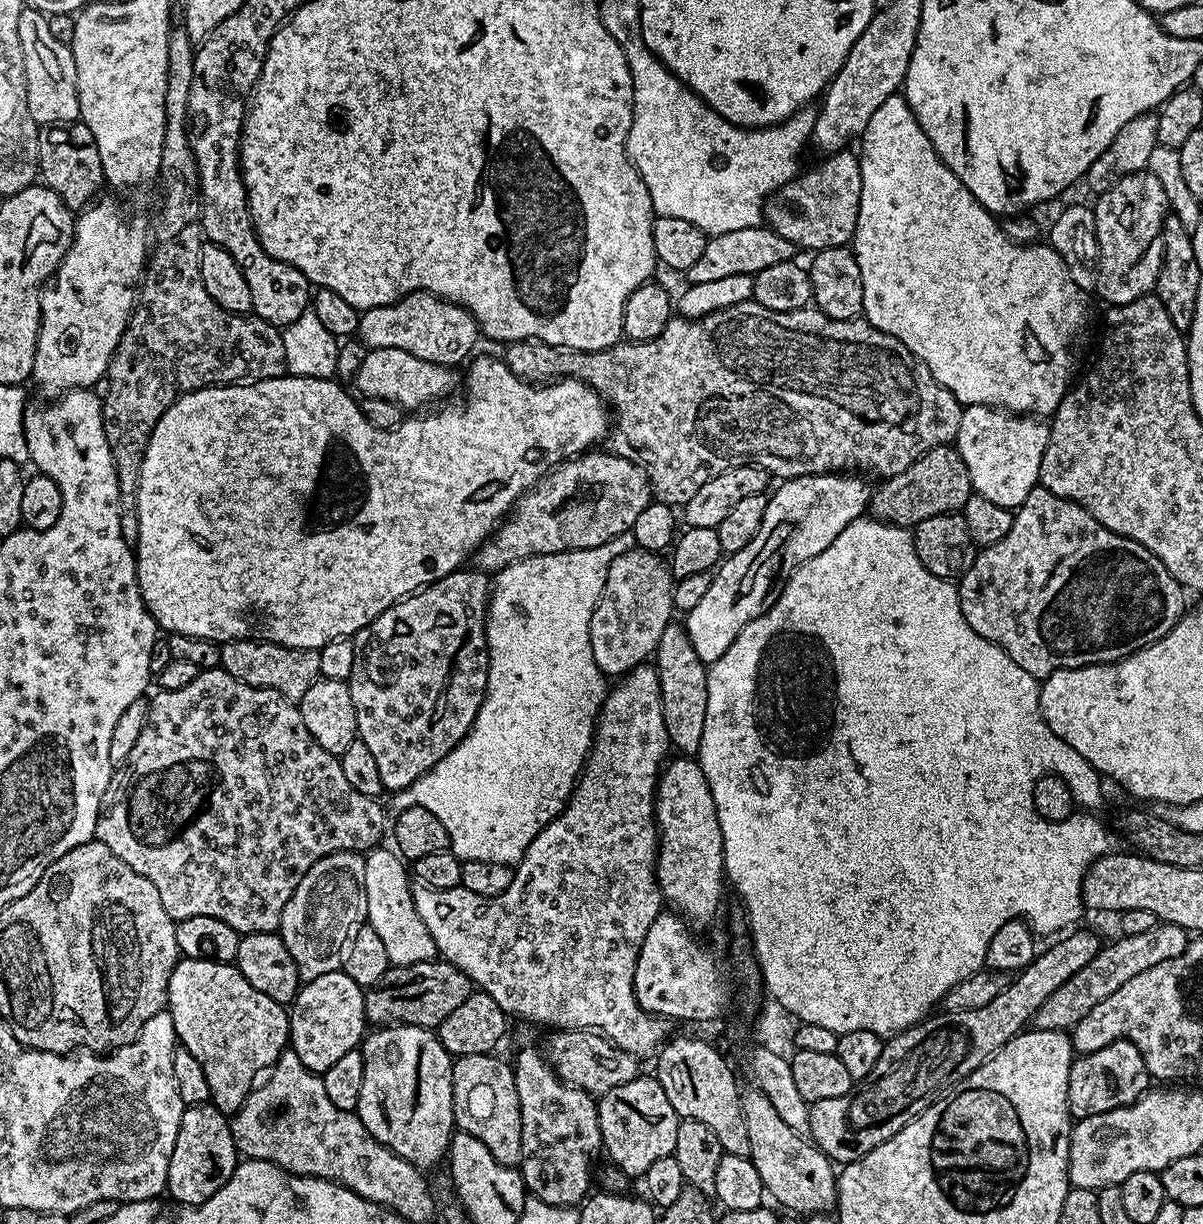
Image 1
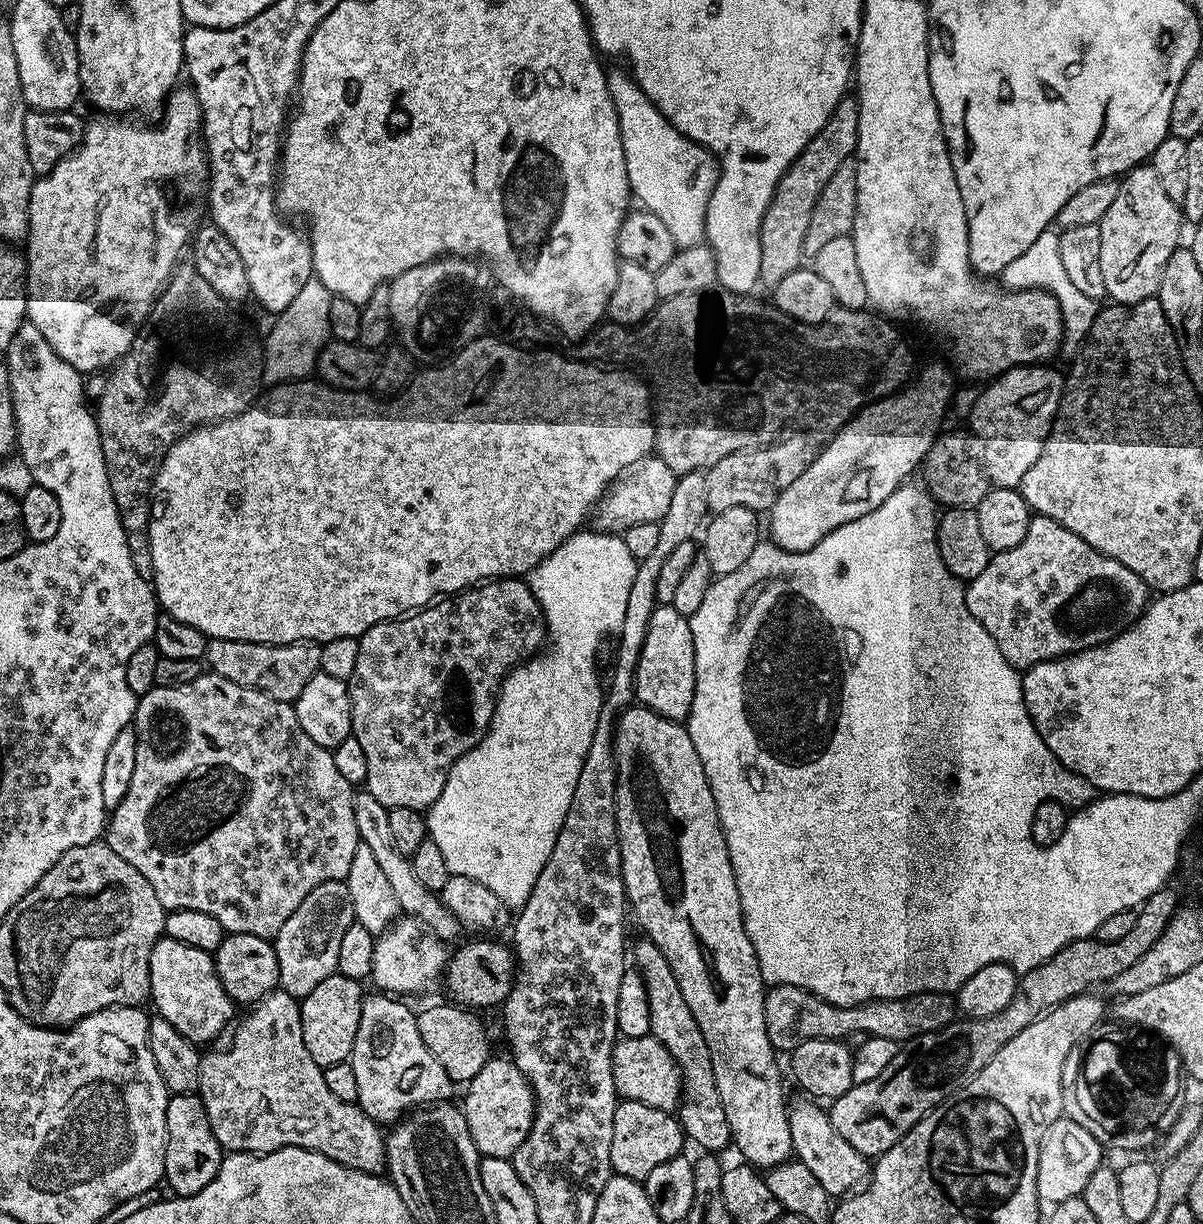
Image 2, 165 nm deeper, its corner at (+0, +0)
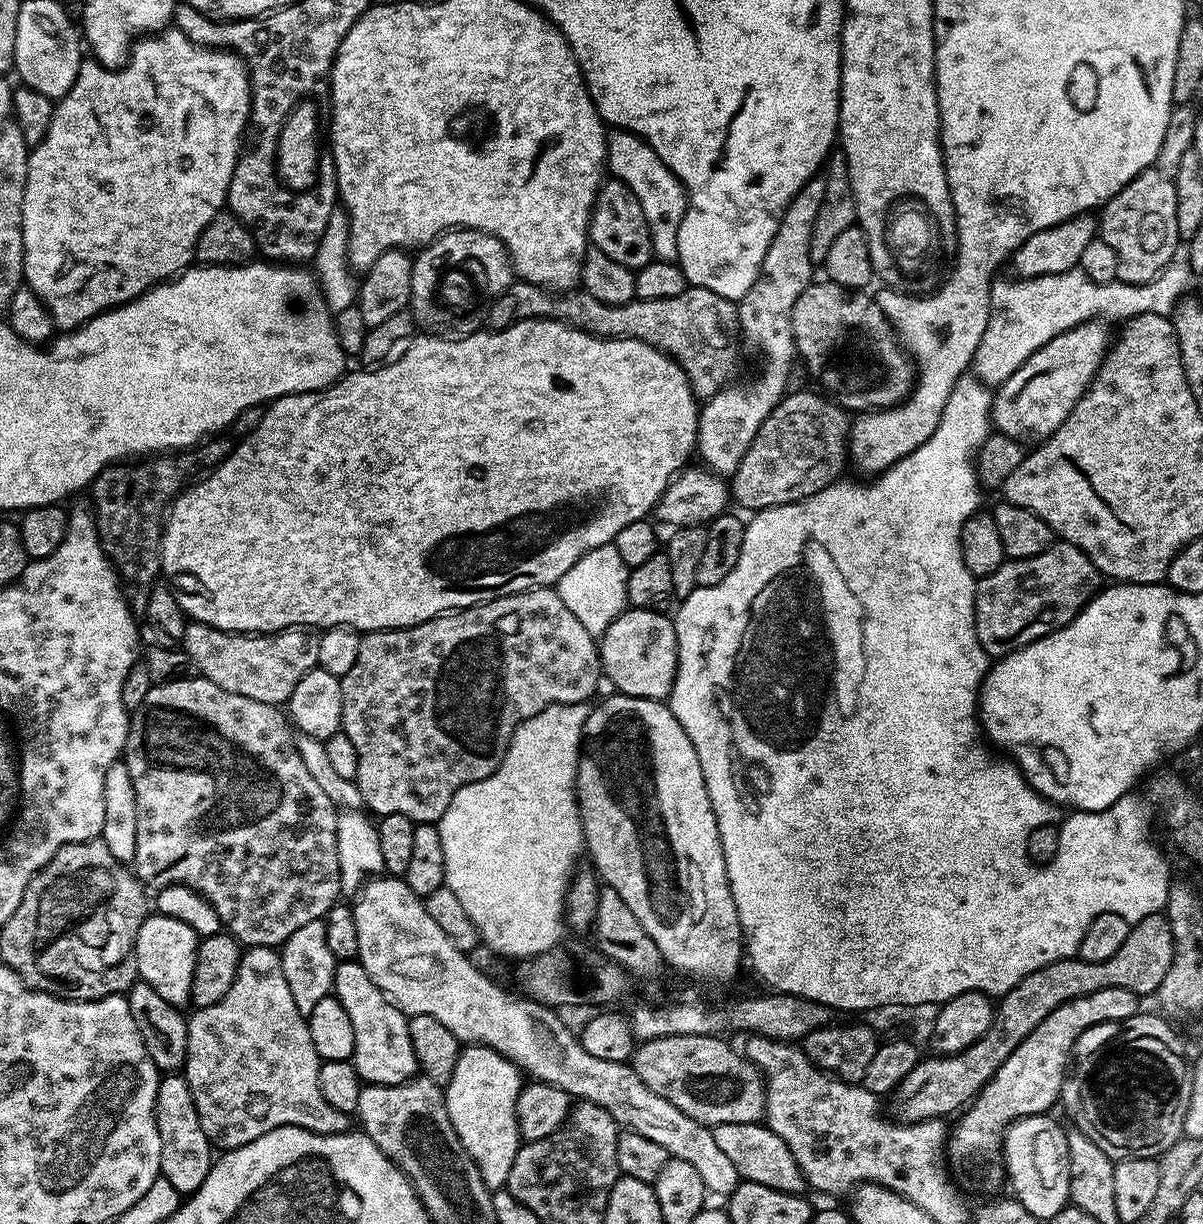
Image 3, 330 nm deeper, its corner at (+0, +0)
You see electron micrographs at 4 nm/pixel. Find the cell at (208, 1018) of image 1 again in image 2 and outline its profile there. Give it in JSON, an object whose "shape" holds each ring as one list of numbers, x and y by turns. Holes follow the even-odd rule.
{"shape":[[161,938,150,954,148,973,148,990,151,1003,156,1003,155,1011,191,1044,204,1046,207,1040,214,1039,224,1027,227,1029,233,1023,232,1015,238,1008,218,978,213,953]]}

